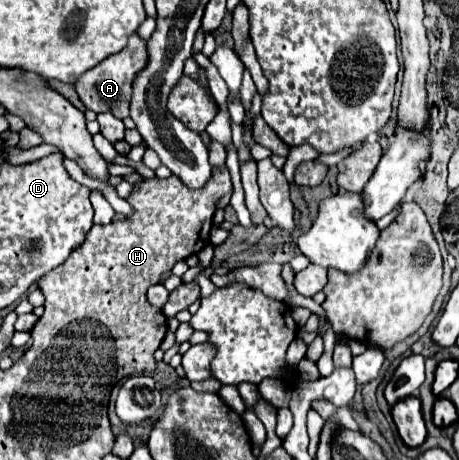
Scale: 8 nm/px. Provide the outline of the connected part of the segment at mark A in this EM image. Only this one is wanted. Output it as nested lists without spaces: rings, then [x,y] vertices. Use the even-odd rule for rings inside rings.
[[[132,34],[126,48],[118,54],[106,58],[98,68],[92,68],[90,72],[84,72],[76,80],[76,92],[84,106],[96,114],[100,112],[112,112],[116,118],[124,120],[130,114],[130,98],[132,98],[132,84],[138,72],[142,72],[148,64],[148,52],[146,52],[146,40],[142,40],[138,34]]]

